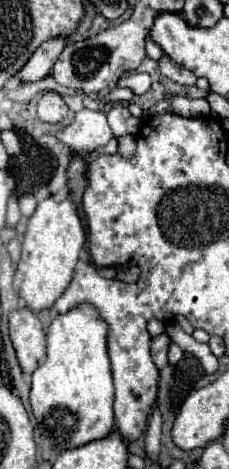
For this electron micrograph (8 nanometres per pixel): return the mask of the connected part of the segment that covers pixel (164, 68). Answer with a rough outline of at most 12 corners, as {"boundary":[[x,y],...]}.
{"boundary":[[168,56],[158,60],[160,72],[182,86],[194,86],[196,76]]}

